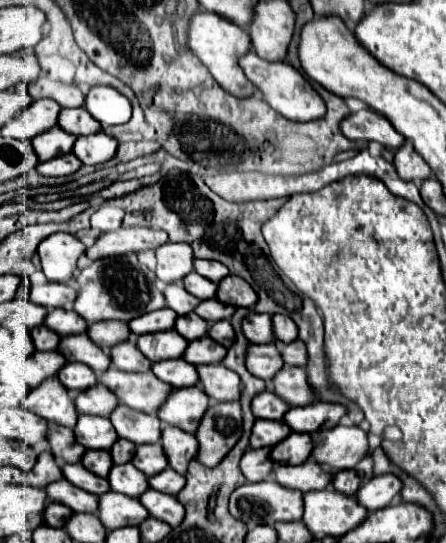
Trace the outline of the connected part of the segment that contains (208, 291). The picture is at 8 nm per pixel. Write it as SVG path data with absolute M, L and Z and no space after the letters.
M190 272L182 282L184 282L184 288L186 288L192 296L196 296L196 298L200 298L200 300L214 298L216 282L210 282L208 278L202 278L202 276L196 274L196 272Z

